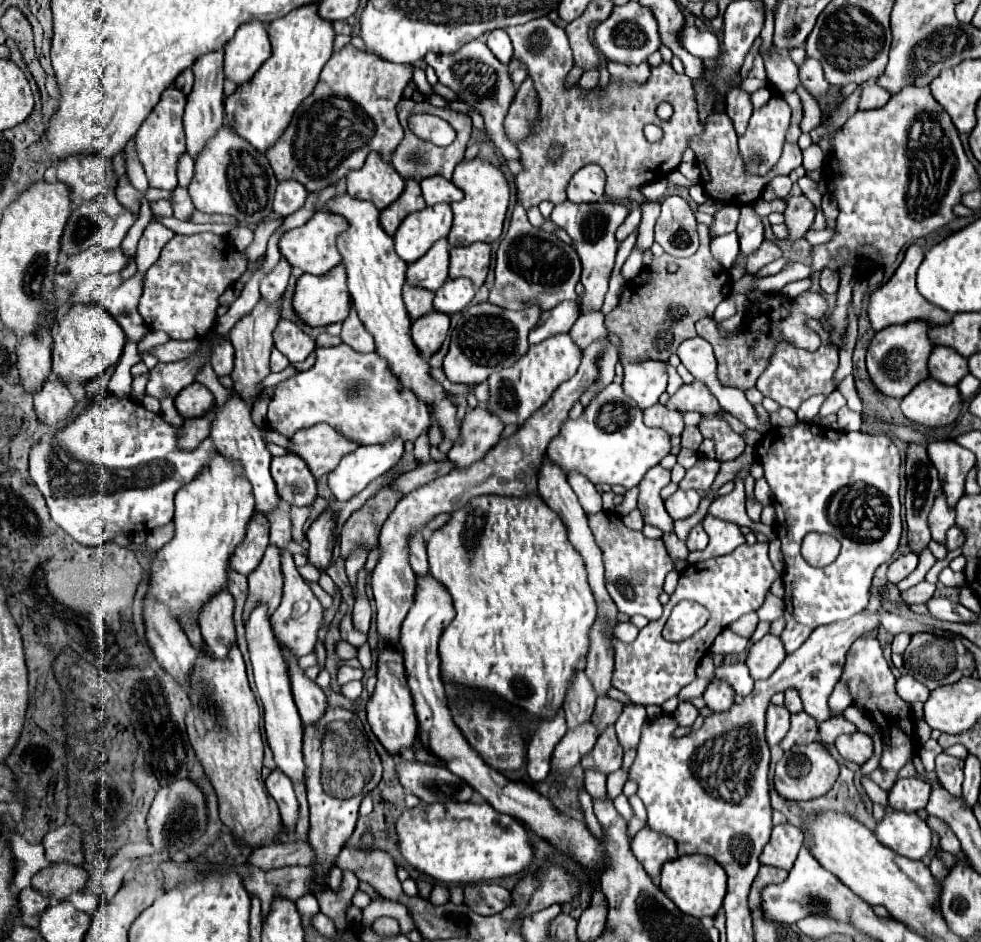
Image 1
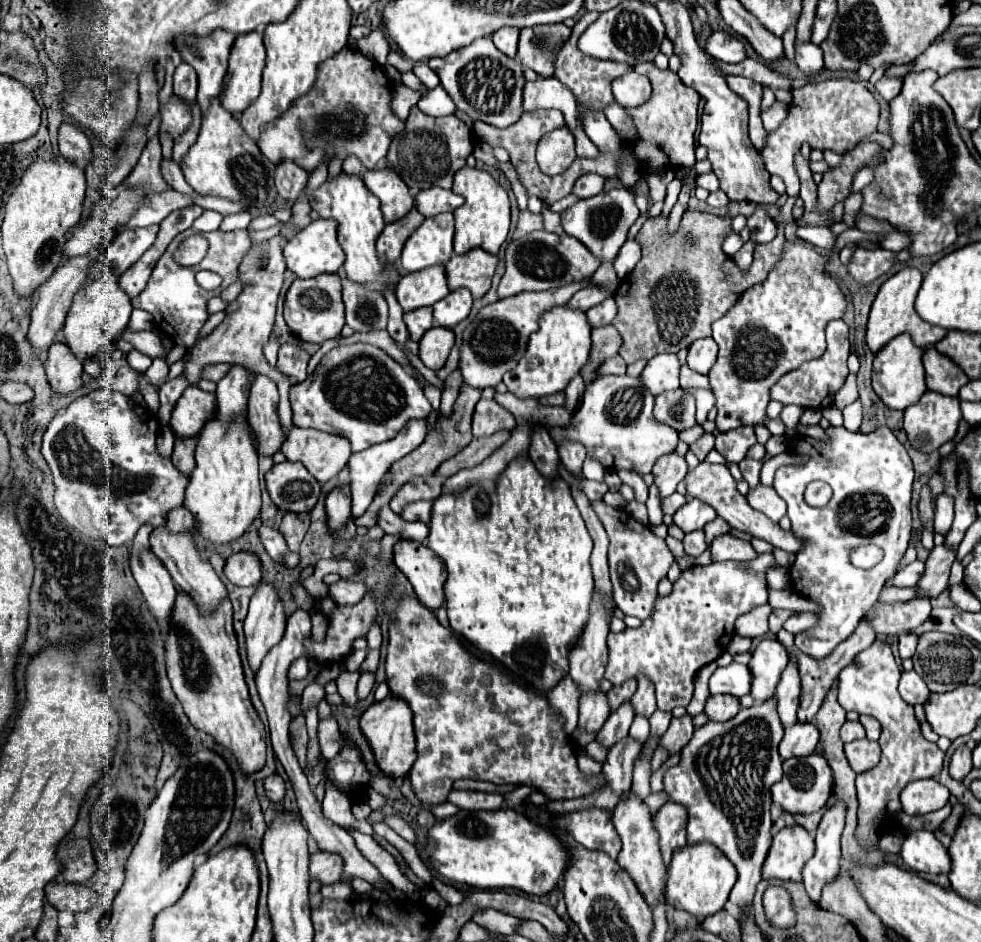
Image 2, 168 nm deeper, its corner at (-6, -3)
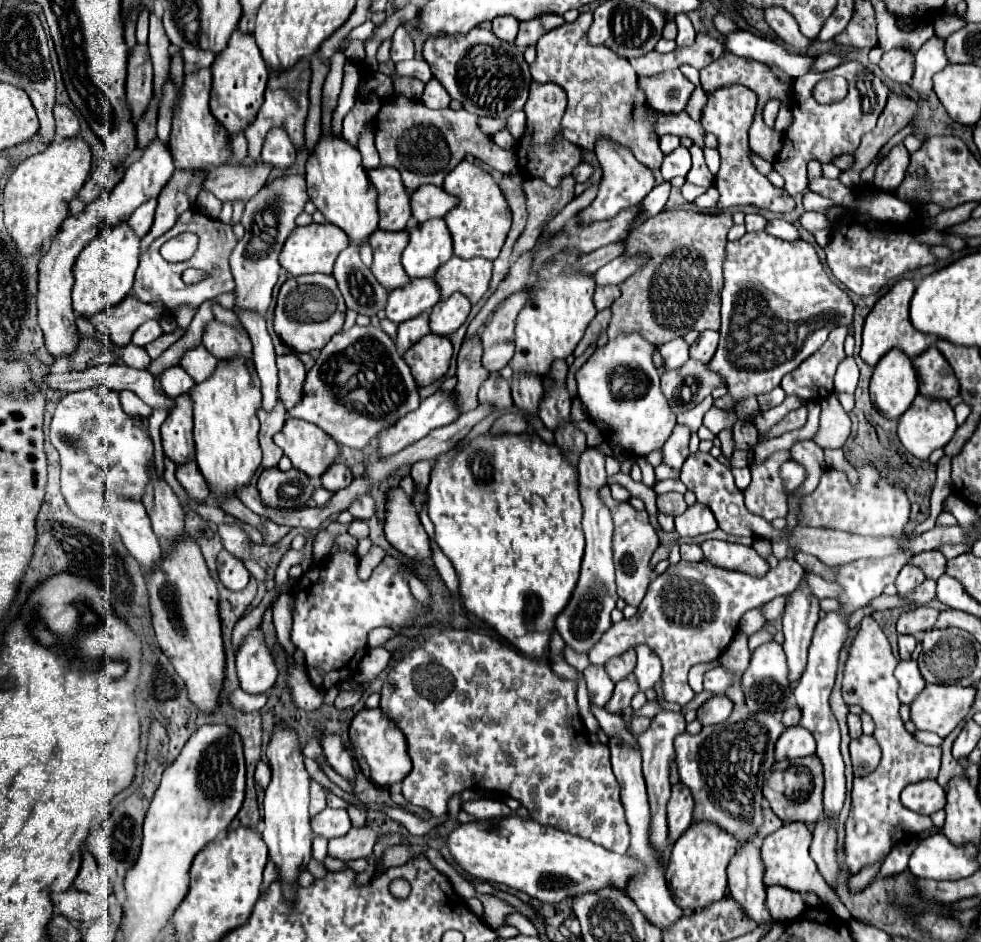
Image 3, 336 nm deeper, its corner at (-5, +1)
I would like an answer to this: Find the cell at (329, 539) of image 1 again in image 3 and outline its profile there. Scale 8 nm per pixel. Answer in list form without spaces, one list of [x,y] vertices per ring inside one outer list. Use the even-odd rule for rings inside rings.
[[[335,464],[335,466],[331,466],[331,470],[327,470],[321,476],[321,486],[335,494],[337,490],[347,488],[351,484],[351,480],[353,480],[351,470],[347,466],[343,466],[343,464]]]

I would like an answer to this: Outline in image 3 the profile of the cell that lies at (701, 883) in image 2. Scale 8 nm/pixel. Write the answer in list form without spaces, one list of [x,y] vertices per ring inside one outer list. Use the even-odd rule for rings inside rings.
[[[693,822],[693,826],[675,842],[665,872],[671,896],[679,908],[703,910],[727,896],[727,866],[737,852],[739,842],[711,822]]]

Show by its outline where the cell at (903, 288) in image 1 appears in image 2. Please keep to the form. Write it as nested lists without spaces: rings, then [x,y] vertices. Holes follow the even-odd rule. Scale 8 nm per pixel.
[[[902,268],[898,274],[894,274],[880,286],[880,292],[870,310],[870,320],[868,320],[868,330],[866,330],[866,344],[874,354],[884,344],[888,344],[894,336],[904,334],[904,332],[912,336],[912,342],[918,348],[926,348],[930,344],[936,344],[940,338],[944,338],[946,334],[944,330],[940,330],[938,326],[928,326],[924,320],[920,320],[920,316],[914,310],[914,298],[920,290],[920,284],[922,284],[922,274],[916,268]]]

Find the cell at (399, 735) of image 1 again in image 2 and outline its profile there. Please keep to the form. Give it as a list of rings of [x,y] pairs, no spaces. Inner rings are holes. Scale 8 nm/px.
[[[388,696],[382,702],[374,702],[360,716],[360,730],[366,736],[382,774],[390,778],[400,778],[408,774],[412,762],[416,760],[416,750],[414,750],[416,740],[414,740],[414,726],[412,726],[412,710],[406,706],[406,702],[394,696]]]

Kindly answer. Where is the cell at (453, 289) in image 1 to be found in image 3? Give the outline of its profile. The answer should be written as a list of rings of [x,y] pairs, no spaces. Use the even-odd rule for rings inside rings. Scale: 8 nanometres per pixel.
[[[455,292],[447,300],[439,300],[429,314],[431,332],[439,336],[453,334],[465,322],[469,310],[471,310],[471,302],[461,292]]]

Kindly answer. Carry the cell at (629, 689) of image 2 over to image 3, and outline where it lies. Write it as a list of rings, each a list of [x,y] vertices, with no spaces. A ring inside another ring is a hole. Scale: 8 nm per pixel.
[[[629,650],[629,654],[625,654],[623,658],[615,658],[615,662],[609,662],[605,666],[605,670],[607,670],[609,678],[613,680],[613,684],[627,678],[635,670],[635,650]]]

